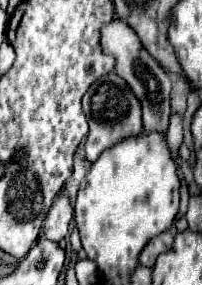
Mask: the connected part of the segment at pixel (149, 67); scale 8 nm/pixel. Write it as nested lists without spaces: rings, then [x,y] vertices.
[[[120,19],[110,21],[100,29],[100,47],[104,55],[112,55],[116,59],[116,75],[120,75],[126,83],[130,83],[130,89],[138,97],[142,105],[142,115],[144,115],[144,131],[160,131],[166,133],[168,129],[168,119],[170,119],[170,77],[154,59],[148,55],[148,51],[142,47],[138,35],[126,27]]]

